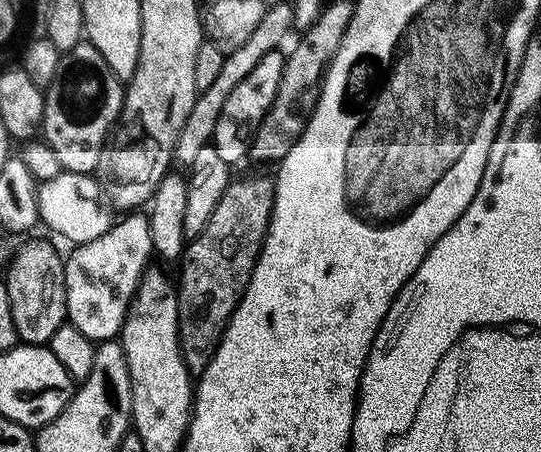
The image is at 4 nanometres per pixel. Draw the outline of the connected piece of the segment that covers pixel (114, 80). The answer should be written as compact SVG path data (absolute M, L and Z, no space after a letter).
M82 41L62 58L57 76L47 88L43 128L43 141L55 151L62 172L85 175L96 172L105 152L105 145L109 142L120 120L121 110L125 107L126 90L126 84L119 77L115 77L115 73L111 73L111 65L103 61L103 53L99 53L93 43Z

